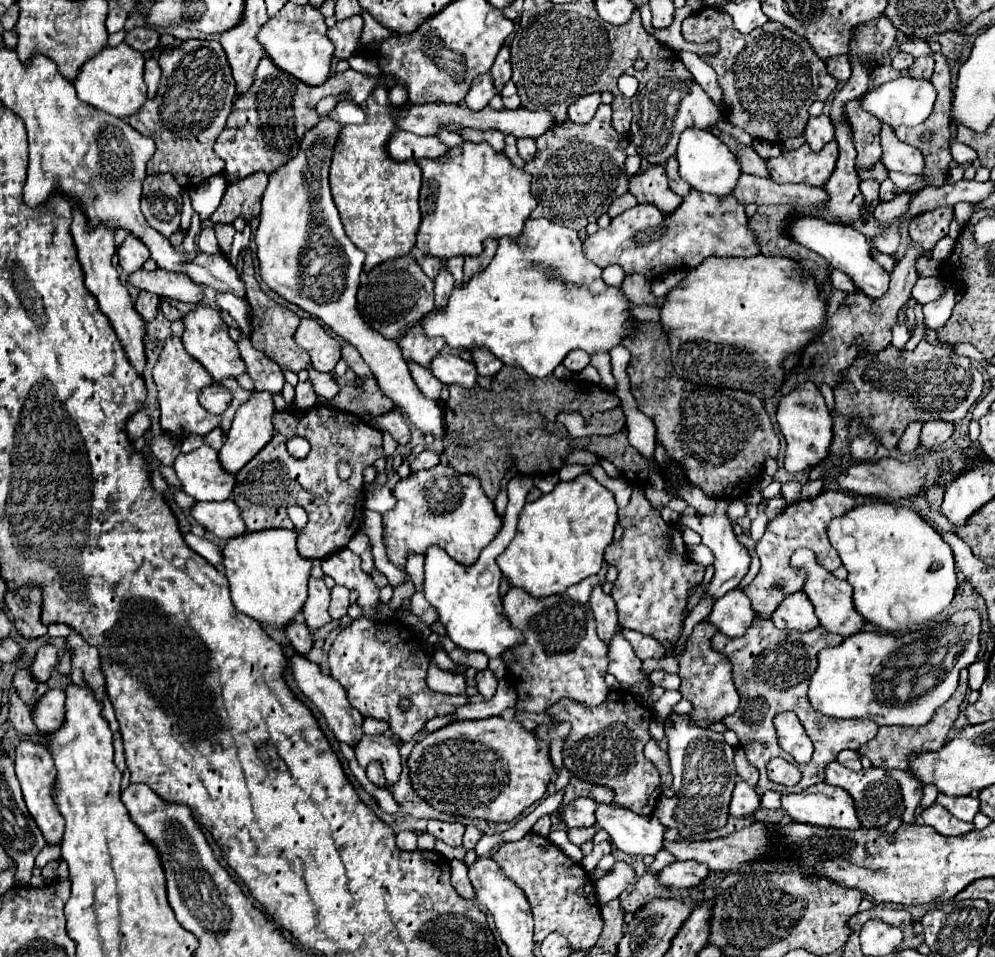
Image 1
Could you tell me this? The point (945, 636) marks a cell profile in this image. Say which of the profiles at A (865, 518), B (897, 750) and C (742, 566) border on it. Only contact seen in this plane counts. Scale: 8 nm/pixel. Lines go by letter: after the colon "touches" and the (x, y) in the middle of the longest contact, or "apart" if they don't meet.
A: touches (898, 632)
B: touches (932, 713)
C: apart

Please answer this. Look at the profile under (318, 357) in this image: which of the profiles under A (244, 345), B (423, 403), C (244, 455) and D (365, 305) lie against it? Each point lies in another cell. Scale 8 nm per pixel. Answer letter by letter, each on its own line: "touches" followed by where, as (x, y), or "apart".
A: apart
B: touches (320, 321)
C: apart
D: apart

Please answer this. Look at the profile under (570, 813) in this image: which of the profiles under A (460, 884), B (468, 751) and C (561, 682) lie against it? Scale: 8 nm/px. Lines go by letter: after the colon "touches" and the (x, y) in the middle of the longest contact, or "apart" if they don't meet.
A: apart
B: apart
C: apart

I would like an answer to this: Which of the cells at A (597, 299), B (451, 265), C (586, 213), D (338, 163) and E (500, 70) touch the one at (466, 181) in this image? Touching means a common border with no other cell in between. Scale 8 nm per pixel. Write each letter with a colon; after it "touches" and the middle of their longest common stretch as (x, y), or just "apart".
A: touches (519, 236)
B: touches (454, 256)
C: touches (531, 191)
D: touches (418, 202)
E: apart

